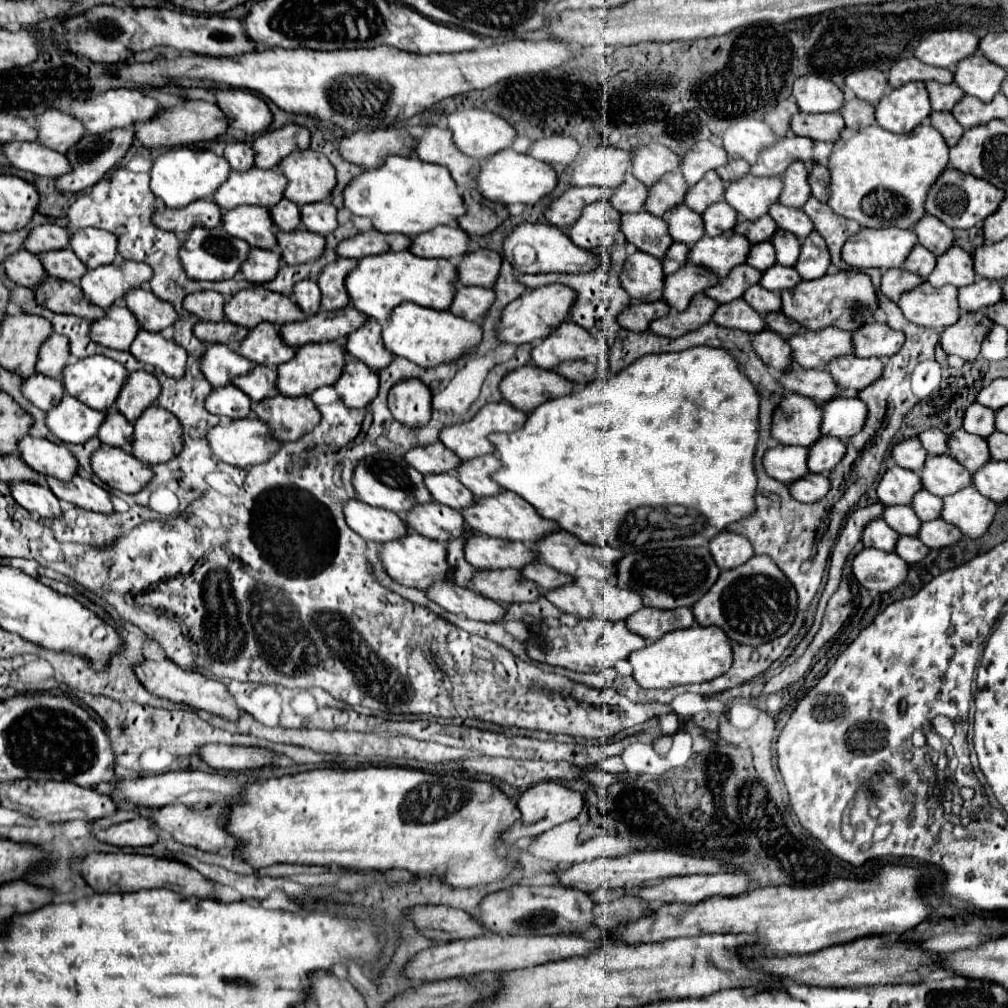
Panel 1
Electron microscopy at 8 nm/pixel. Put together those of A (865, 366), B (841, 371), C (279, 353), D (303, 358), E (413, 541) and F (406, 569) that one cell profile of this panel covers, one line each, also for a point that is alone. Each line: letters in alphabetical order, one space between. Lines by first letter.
A B
C
D
E F

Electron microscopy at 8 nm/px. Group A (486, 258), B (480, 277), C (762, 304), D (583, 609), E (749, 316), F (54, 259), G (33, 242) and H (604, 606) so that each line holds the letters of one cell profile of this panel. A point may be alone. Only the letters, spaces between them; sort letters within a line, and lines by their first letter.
A B
C
D
E
F
G
H

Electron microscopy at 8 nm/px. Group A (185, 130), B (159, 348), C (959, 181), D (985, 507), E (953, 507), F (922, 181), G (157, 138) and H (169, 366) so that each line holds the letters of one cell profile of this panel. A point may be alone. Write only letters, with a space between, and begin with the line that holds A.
A G
B H
C
D E
F

